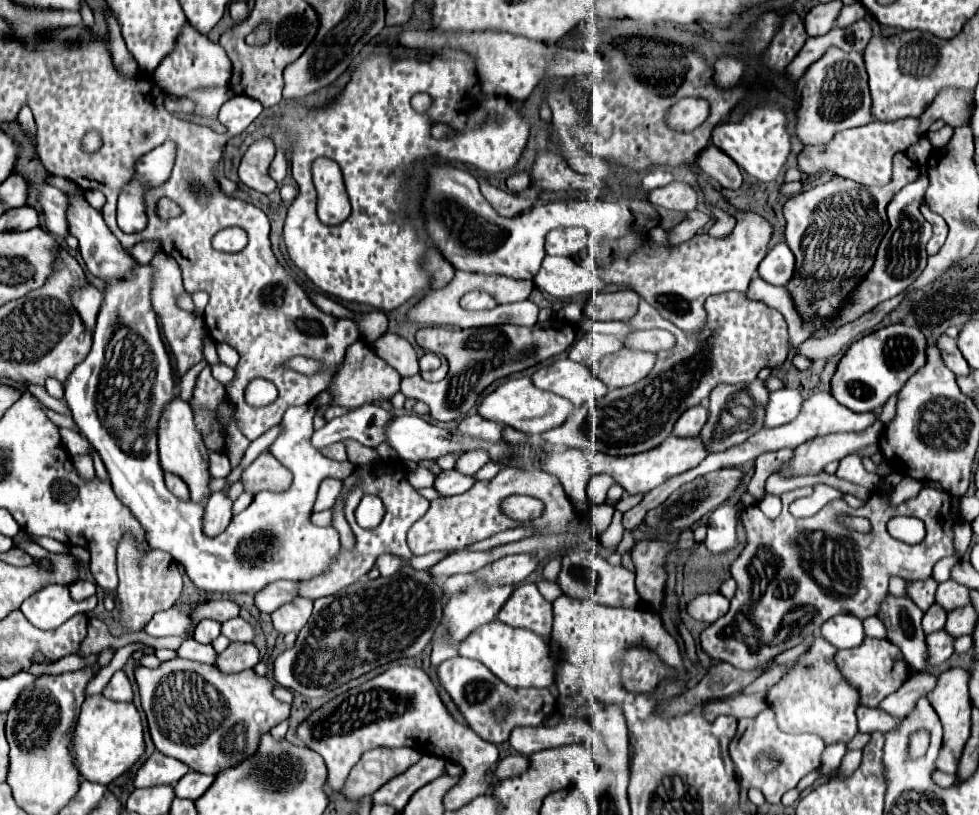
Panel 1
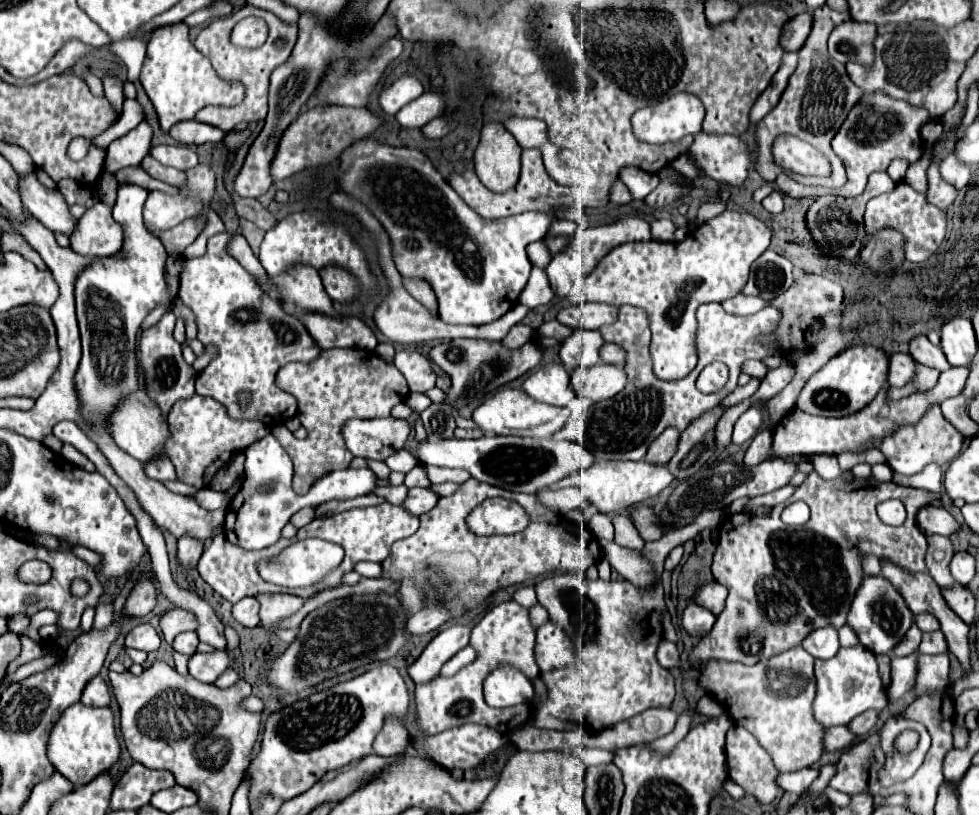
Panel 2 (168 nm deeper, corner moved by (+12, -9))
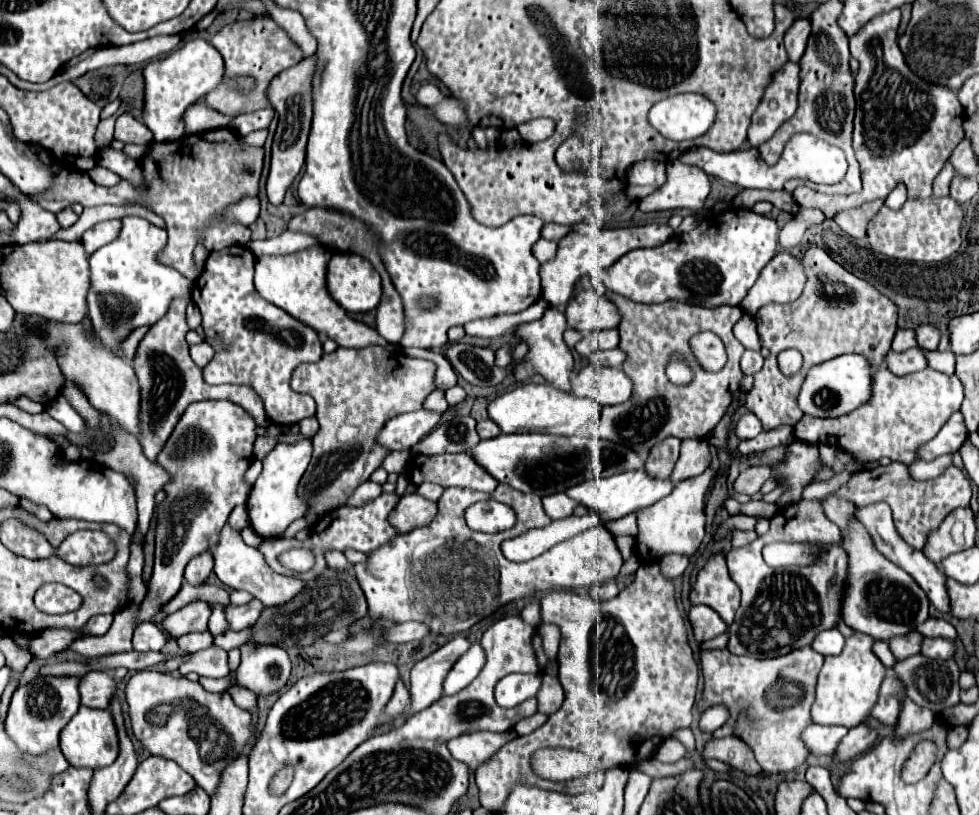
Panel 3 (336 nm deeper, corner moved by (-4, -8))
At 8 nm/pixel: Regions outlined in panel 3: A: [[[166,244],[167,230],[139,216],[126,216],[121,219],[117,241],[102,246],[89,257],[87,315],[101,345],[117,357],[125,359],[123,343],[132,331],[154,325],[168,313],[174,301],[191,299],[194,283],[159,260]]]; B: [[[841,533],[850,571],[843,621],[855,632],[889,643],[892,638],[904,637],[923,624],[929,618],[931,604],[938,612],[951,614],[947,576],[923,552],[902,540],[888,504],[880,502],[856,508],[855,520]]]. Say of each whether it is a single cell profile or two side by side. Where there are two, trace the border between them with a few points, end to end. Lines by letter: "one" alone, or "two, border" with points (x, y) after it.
A: one
B: two, border (855, 519), (864, 527), (874, 546), (913, 579), (923, 591), (930, 604)

